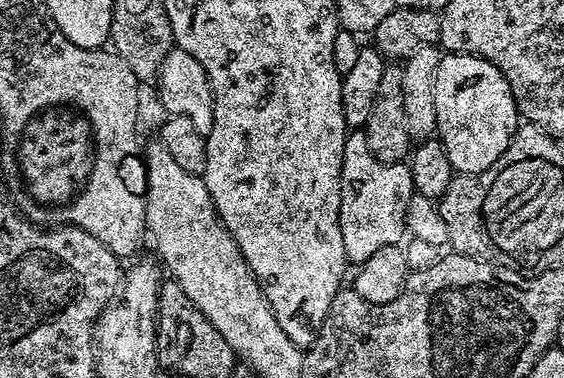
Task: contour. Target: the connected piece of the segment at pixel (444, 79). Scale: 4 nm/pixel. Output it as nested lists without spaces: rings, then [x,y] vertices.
[[[443,54],[440,65],[434,74],[434,92],[436,93],[437,138],[444,145],[444,153],[448,153],[448,161],[460,175],[479,175],[488,169],[508,149],[510,137],[520,123],[518,107],[510,92],[505,77],[486,59],[479,55]]]

